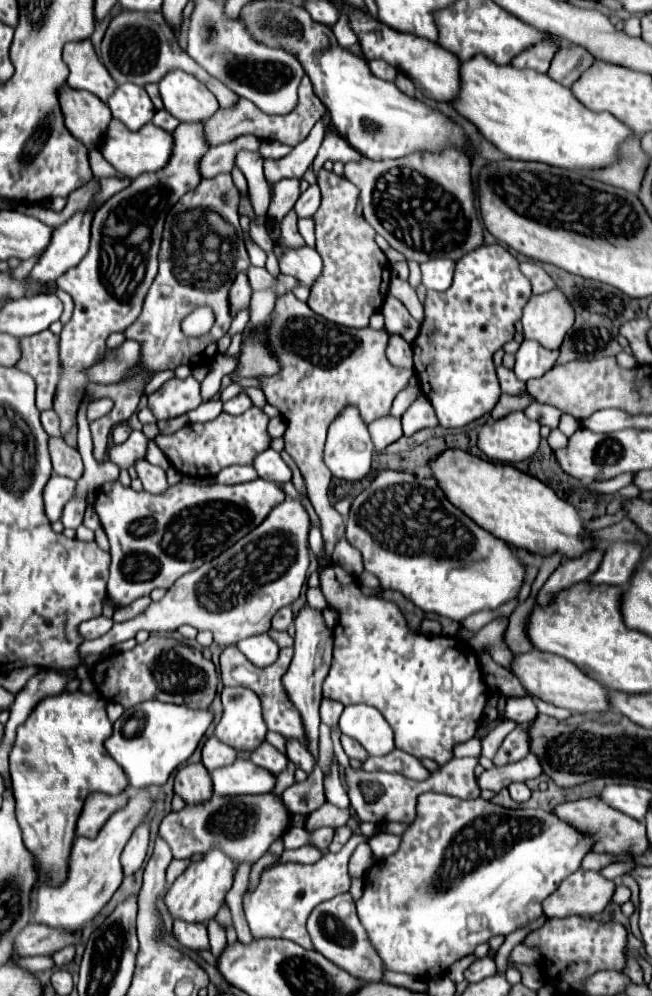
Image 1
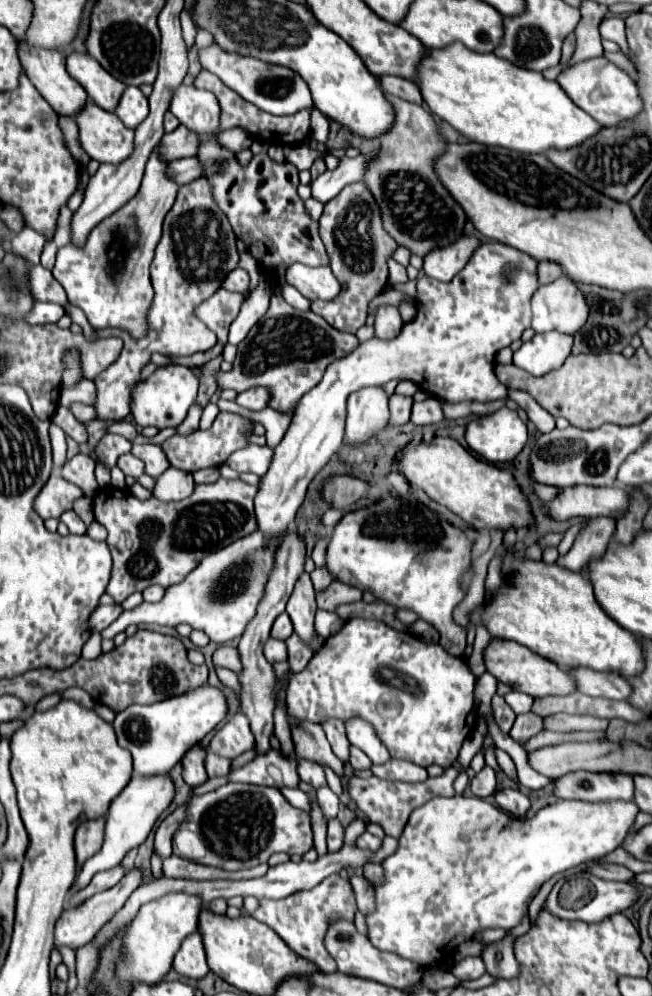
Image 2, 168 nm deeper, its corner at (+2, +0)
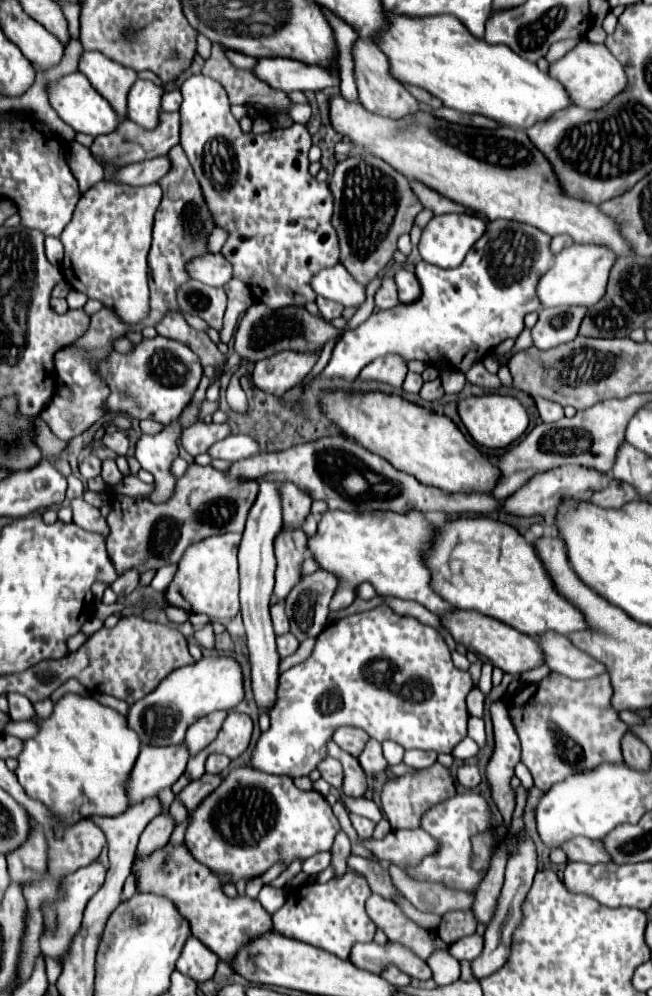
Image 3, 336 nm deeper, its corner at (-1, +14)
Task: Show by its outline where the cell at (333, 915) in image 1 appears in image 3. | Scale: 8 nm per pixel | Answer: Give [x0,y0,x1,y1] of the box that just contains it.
[350,940,432,980]

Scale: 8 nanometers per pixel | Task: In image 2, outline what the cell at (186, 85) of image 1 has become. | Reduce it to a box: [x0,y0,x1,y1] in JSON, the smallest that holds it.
[169,84,329,278]

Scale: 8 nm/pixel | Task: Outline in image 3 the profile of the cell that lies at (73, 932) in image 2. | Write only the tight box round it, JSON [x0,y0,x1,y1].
[134,814,174,860]

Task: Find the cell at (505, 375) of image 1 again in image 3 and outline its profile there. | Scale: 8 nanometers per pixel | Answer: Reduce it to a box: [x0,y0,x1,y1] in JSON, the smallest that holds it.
[536,398,564,422]

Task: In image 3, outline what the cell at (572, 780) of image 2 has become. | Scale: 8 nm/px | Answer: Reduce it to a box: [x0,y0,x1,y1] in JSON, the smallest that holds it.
[508,672,626,790]

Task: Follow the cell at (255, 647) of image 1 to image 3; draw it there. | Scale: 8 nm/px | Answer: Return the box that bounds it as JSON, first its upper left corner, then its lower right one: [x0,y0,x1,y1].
[276,634,298,658]

